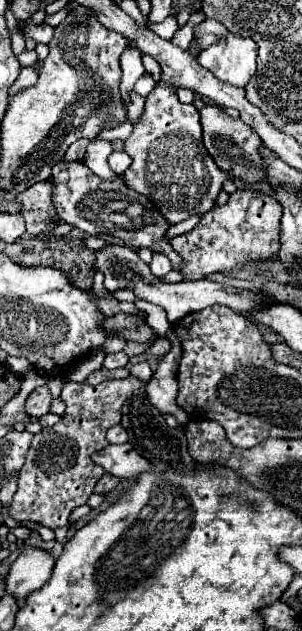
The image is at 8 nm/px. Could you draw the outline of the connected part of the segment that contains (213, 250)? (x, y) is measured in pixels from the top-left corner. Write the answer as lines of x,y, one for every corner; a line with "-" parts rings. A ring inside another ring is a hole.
250,190
232,192
224,206
212,208
190,232
170,240
172,248
184,260
184,266
178,270
182,280
202,280
216,272
236,272
246,262
272,262
280,248
280,218
282,206
274,204
270,196
258,194
258,200
250,200

